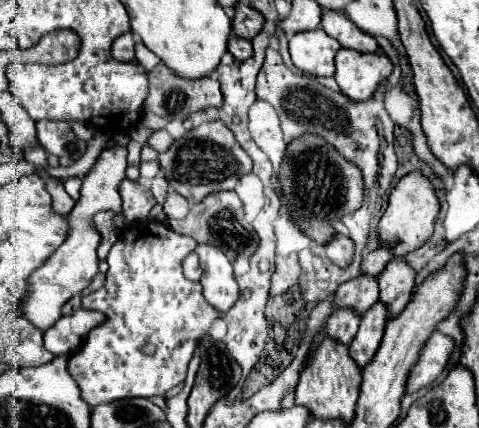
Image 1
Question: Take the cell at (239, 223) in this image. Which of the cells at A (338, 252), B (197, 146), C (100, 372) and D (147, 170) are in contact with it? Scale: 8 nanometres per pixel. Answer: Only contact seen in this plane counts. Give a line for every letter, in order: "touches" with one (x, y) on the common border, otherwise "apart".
A: apart
B: touches (212, 193)
C: touches (181, 233)
D: apart

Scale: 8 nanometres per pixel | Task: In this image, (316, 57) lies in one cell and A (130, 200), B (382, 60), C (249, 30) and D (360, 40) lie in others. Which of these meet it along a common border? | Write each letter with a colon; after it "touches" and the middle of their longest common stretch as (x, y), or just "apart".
A: apart
B: touches (334, 61)
C: apart
D: touches (330, 35)

